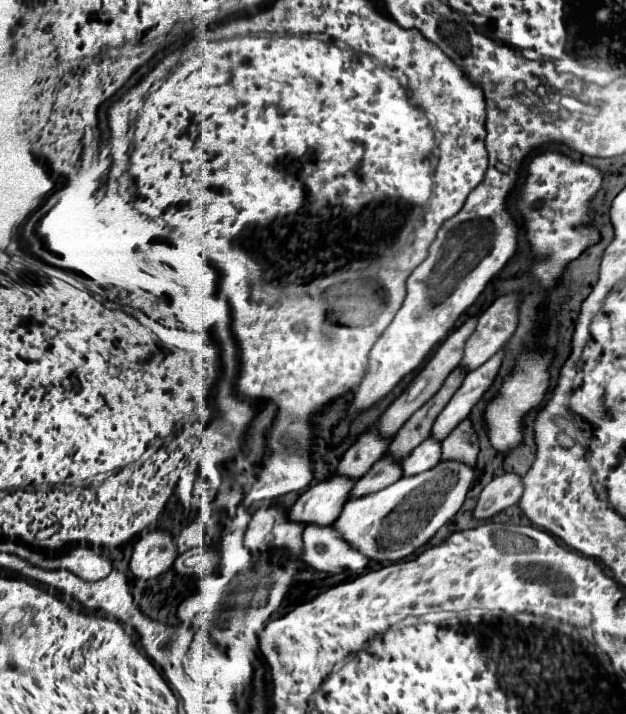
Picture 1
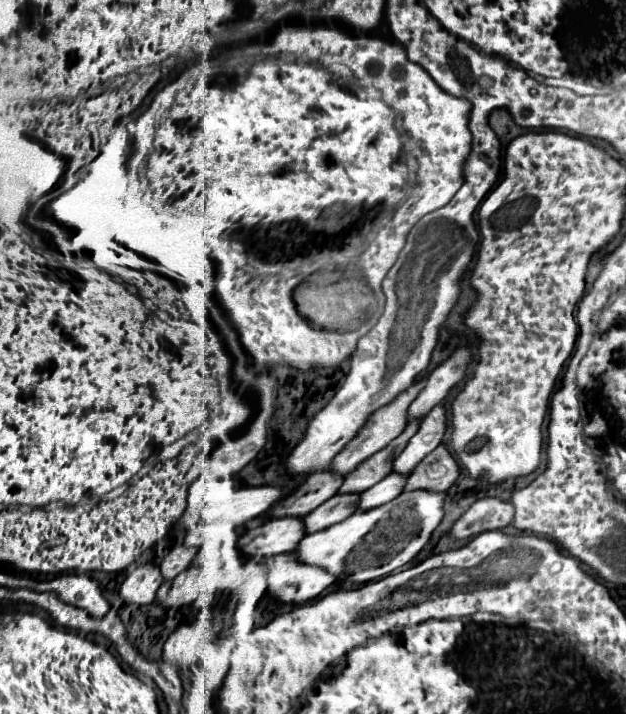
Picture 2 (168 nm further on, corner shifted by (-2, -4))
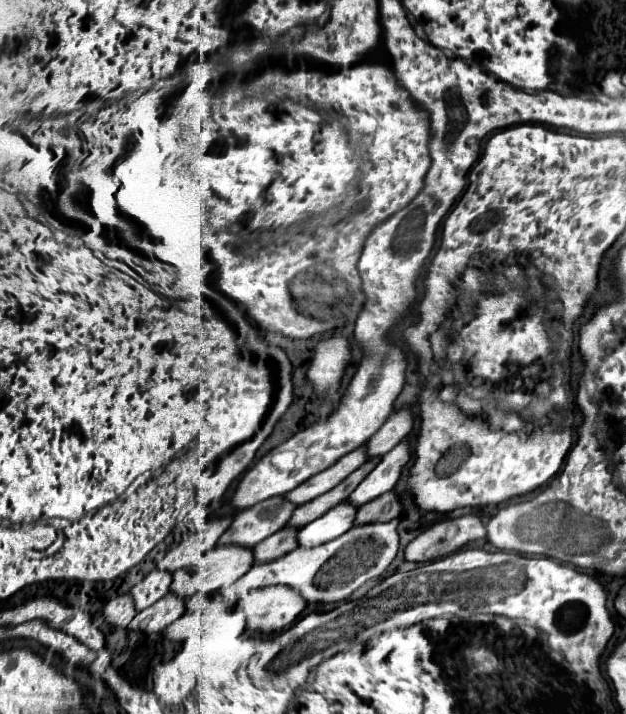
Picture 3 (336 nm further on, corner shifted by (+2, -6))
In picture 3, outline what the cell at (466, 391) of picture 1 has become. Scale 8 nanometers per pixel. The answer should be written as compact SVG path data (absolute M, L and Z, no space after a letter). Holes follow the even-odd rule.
M411 437L393 447L387 455L383 455L379 465L359 483L359 487L347 497L347 501L355 509L359 509L361 505L373 501L375 497L391 491L401 475L401 469L409 461L409 451L411 451Z

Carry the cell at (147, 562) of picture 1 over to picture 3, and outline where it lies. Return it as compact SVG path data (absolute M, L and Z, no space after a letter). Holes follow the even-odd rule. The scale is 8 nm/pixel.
M123 595L115 601L109 601L103 607L103 619L113 627L127 627L131 619L135 617L135 605L131 601L131 595Z

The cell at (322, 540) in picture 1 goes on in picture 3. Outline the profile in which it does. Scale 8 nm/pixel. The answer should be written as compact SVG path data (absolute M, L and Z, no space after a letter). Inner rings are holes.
M283 585L271 589L253 589L245 601L245 629L277 635L293 625L305 605L307 603L297 593L283 589Z

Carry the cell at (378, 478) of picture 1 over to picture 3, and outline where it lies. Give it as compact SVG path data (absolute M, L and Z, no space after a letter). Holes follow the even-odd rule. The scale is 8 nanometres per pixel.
M281 529L275 535L253 547L253 565L263 565L267 561L275 561L289 551L295 549L295 533L297 529Z

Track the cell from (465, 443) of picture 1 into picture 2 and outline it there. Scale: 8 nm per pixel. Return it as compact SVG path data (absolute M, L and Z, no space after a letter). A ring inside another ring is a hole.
M439 445L431 451L411 473L411 479L405 491L411 489L429 489L429 491L447 491L461 475L461 465L455 461L451 451L445 445Z

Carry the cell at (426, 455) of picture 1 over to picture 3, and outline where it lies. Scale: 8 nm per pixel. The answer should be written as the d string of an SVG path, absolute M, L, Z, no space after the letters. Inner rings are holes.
M343 501L335 509L327 511L323 517L319 517L319 519L311 521L309 525L305 525L303 529L299 529L297 547L311 549L311 547L319 547L327 541L337 539L339 535L349 531L353 517L355 517L355 509L347 509L347 501Z

